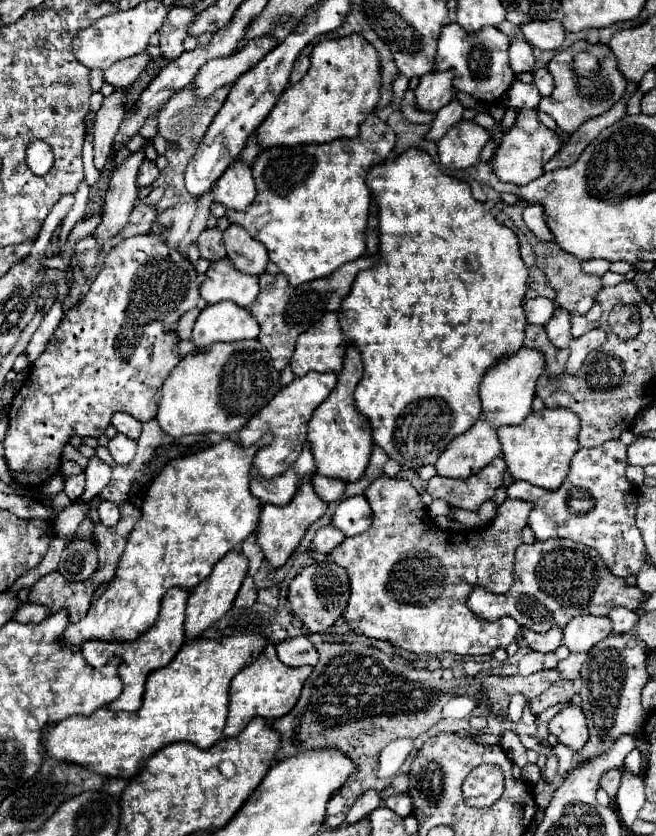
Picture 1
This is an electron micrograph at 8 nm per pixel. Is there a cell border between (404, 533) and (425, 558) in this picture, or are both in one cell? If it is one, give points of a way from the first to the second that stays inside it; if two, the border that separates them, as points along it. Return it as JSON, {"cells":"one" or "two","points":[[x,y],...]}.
{"cells":"one","points":[[416,544]]}

